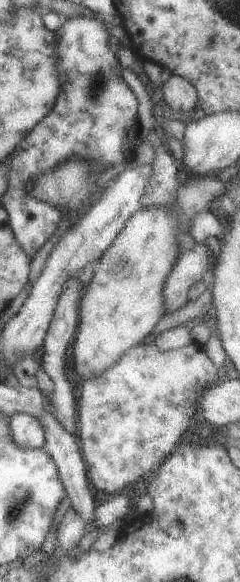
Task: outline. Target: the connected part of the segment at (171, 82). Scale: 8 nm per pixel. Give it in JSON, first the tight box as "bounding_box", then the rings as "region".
{"bounding_box":[158,75,196,112],"region":[[[171,75],[158,86],[163,93],[163,103],[165,102],[173,112],[187,112],[196,108],[196,90],[185,78]]]}

